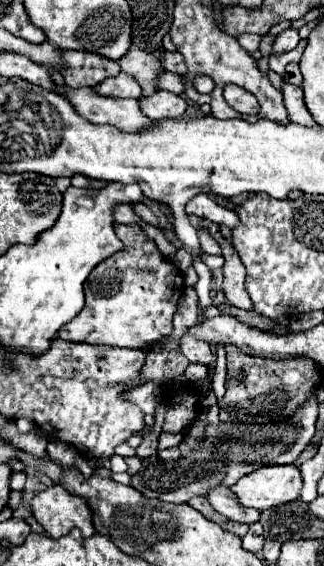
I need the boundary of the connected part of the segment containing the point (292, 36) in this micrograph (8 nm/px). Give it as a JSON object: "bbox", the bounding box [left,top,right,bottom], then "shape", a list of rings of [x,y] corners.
{"bbox":[272,29,300,55],"shape":[[[284,29],[282,33],[276,35],[276,39],[272,41],[272,55],[282,55],[286,51],[292,51],[298,43],[300,35],[298,35],[298,29]]]}

